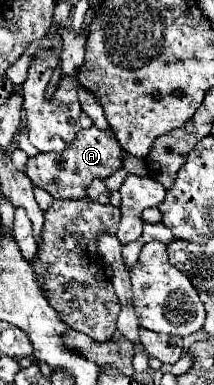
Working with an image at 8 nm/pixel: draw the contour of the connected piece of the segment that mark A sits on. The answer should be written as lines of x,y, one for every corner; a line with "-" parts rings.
91,126
75,136
75,142
63,154
37,154
27,160
27,176
33,184
49,190
57,200
77,200
85,196
85,188
93,178
105,178
121,166
121,146
113,134
103,134

